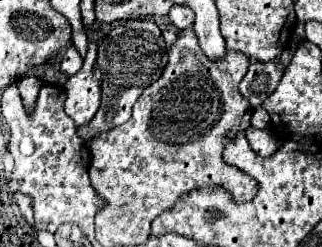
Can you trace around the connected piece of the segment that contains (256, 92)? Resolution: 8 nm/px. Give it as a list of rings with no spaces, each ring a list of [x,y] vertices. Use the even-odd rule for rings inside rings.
[[[252,61],[246,77],[240,83],[240,93],[250,101],[252,107],[258,107],[276,89],[276,85],[280,83],[280,77],[282,77],[282,71],[278,69],[276,61],[270,61],[270,63]]]

